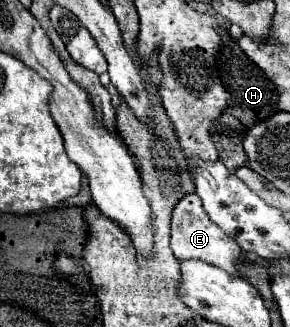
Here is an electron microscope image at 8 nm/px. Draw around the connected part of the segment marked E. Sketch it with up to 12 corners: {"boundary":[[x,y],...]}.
{"boundary":[[196,194],[172,210],[172,252],[240,276],[252,264]]}

